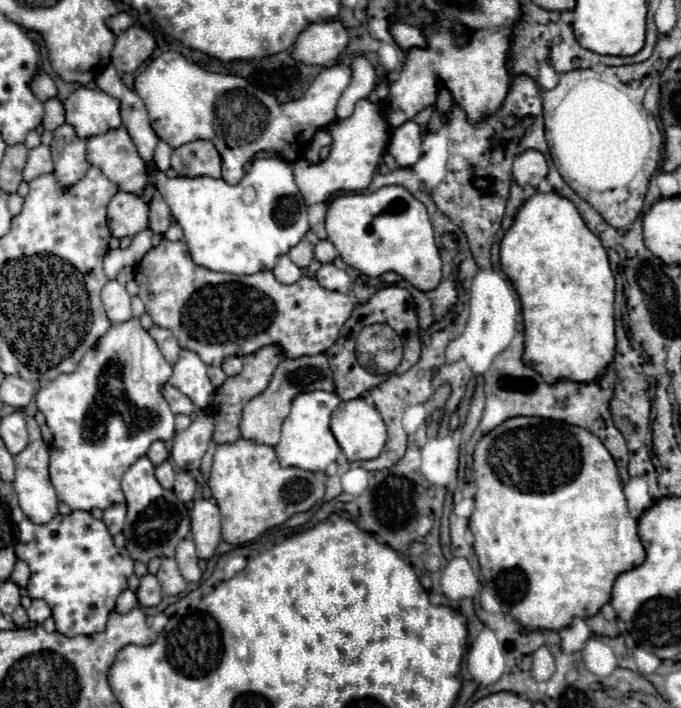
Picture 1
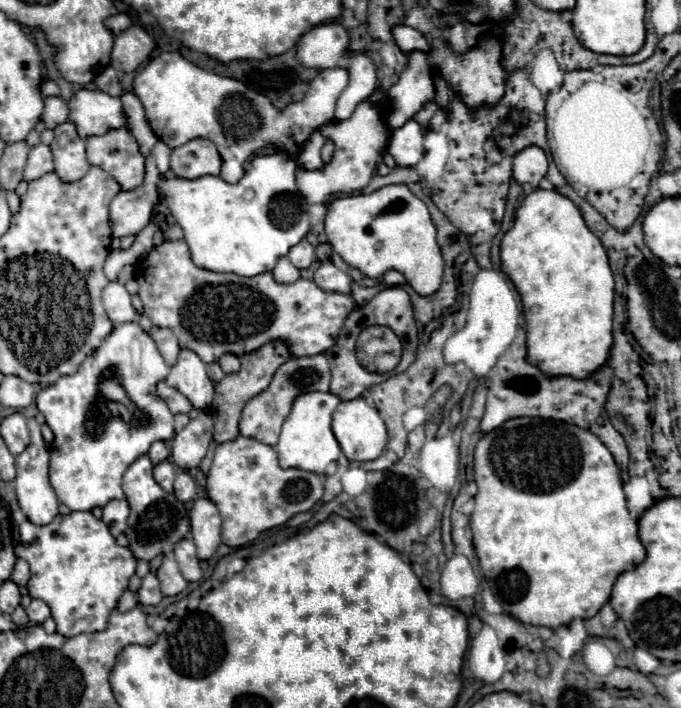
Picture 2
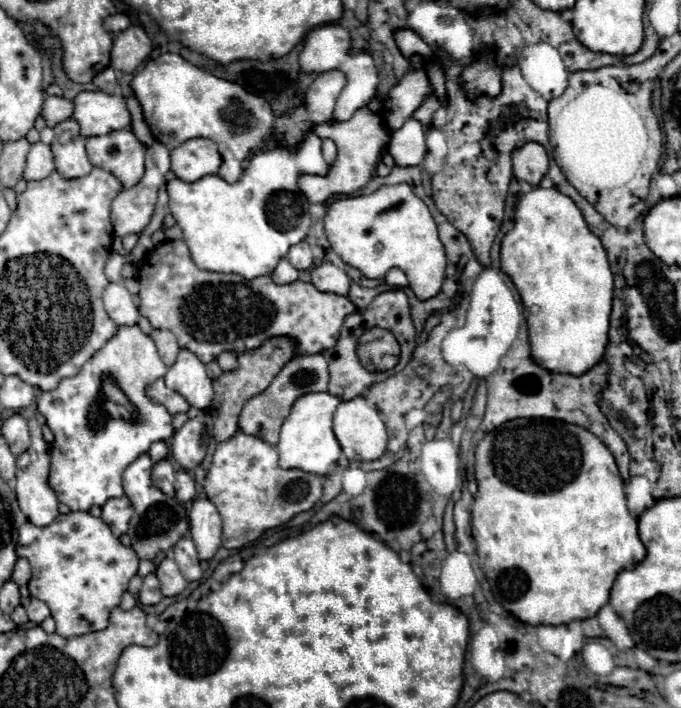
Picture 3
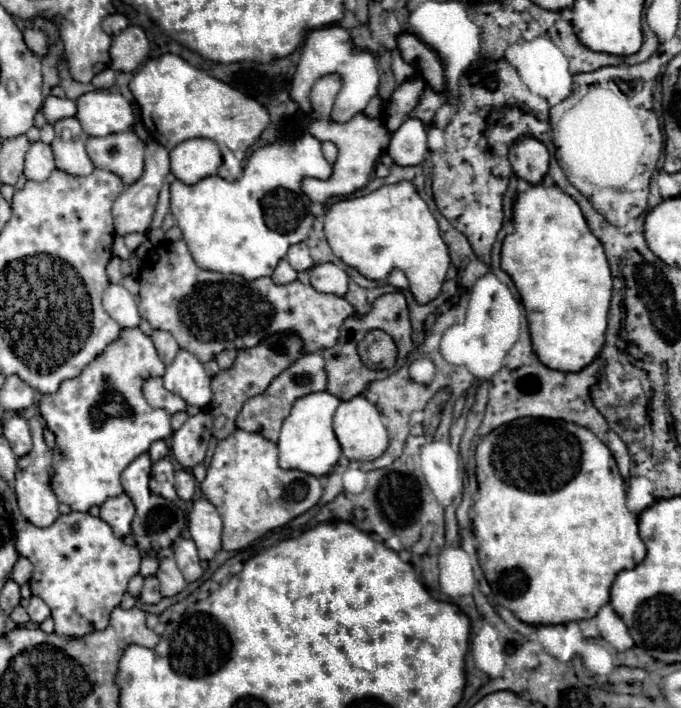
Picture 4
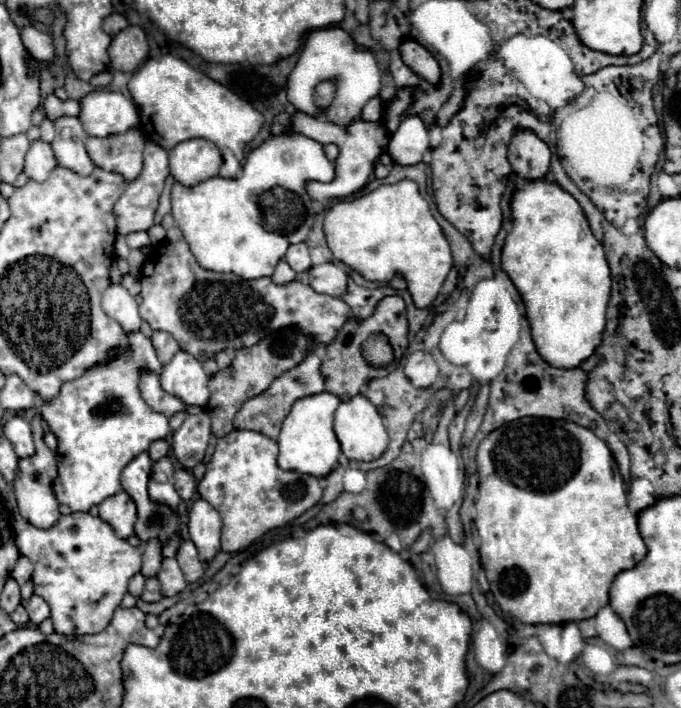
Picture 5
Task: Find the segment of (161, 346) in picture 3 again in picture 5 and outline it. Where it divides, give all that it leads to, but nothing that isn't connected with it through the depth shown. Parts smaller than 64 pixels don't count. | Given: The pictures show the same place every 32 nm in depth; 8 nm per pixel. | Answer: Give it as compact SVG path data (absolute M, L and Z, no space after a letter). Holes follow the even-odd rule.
M154 332L152 334L152 344L154 344L156 356L162 364L168 364L168 360L172 360L172 356L180 350L178 342L168 332Z

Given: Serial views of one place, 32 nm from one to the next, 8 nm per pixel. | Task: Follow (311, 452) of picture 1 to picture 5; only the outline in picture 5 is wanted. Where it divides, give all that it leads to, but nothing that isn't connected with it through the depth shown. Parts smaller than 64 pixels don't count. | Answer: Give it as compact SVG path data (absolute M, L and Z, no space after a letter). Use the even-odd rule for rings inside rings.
M320 392L316 396L306 396L296 400L296 404L282 422L282 432L278 438L278 446L280 446L278 466L282 470L294 470L312 476L328 476L338 466L340 442L332 430L332 418L338 404L340 398L328 392Z

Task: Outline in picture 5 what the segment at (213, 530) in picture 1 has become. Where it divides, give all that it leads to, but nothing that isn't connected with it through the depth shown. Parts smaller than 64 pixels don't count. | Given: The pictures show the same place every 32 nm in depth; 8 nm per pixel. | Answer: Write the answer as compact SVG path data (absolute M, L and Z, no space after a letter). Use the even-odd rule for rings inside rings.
M196 500L188 516L188 532L202 562L210 562L220 550L220 528L220 514L206 500Z

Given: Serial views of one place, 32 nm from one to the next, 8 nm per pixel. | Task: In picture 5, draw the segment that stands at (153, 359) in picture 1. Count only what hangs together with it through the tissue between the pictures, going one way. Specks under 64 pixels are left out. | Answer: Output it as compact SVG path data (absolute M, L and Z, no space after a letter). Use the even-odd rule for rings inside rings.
M142 332L128 334L130 352L122 352L116 358L98 364L88 370L80 380L64 384L56 400L48 400L40 414L48 422L50 430L58 438L58 478L54 492L60 504L66 504L72 512L88 512L108 496L122 490L120 472L140 452L146 452L154 440L166 438L170 432L168 418L152 412L144 404L138 378L140 370L160 372L162 364L156 358L150 338Z

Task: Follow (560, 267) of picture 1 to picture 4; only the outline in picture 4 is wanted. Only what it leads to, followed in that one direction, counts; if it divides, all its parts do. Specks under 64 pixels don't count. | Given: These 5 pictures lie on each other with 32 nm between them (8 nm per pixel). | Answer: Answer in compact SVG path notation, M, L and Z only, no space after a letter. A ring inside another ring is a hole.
M530 184L528 190L518 192L516 200L514 200L514 232L508 234L504 238L502 244L502 270L512 278L516 290L520 292L522 304L526 308L526 318L530 324L530 336L532 336L532 346L536 348L536 354L540 356L540 360L544 360L544 364L548 364L550 368L564 368L564 372L576 372L576 368L584 368L584 364L590 364L600 348L604 346L604 332L606 332L606 314L610 308L610 294L612 294L612 274L610 274L610 266L604 254L604 248L600 244L600 240L596 240L596 236L590 232L586 218L580 210L580 206L574 202L572 196L568 196L566 192L562 192L558 186L544 186L544 184Z

